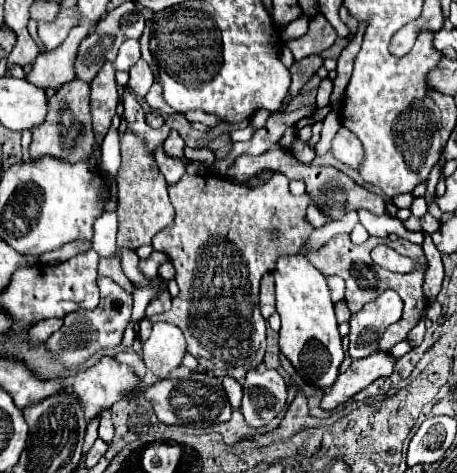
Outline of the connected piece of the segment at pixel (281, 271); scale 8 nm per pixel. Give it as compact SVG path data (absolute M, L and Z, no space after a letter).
M292 255L278 259L274 279L276 311L282 319L278 339L282 355L294 365L296 373L302 375L306 383L312 383L320 389L332 387L338 377L338 367L344 359L344 351L326 277L314 265L310 265L304 255Z

